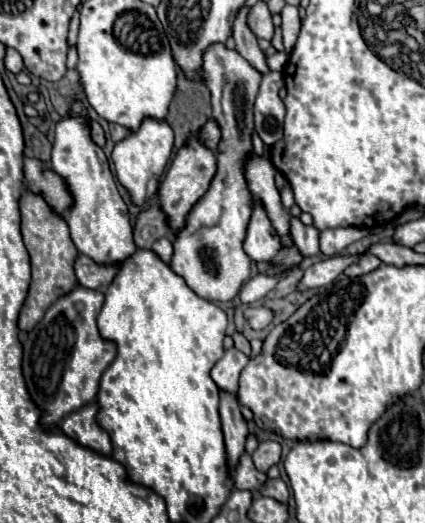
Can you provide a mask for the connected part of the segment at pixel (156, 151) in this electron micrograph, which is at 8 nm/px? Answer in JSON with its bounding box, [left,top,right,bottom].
[112,118,174,204]

